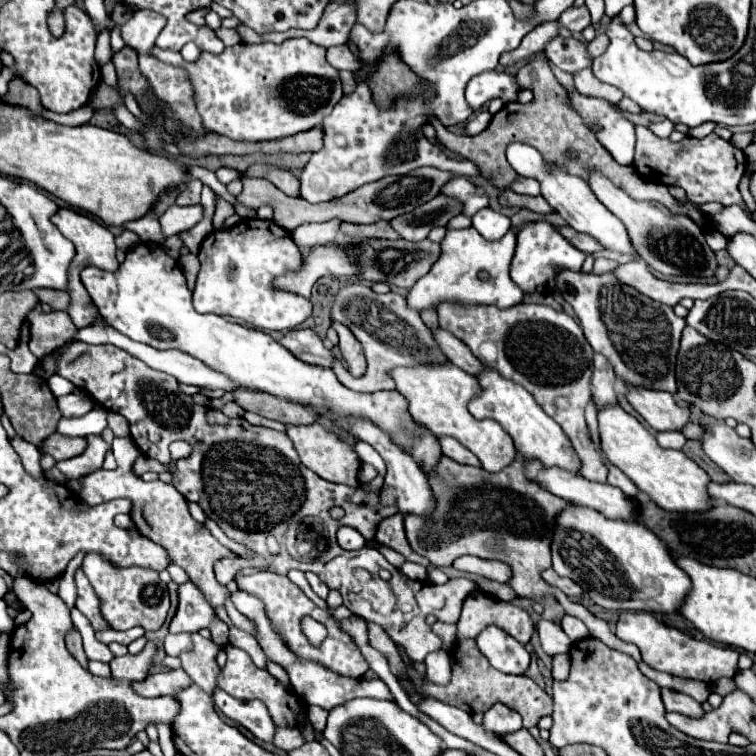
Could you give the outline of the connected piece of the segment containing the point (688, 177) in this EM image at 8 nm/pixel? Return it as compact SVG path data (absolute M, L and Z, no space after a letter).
M637 125L637 145L635 145L635 169L651 181L663 183L663 185L677 185L687 191L687 199L691 203L703 205L717 201L721 205L739 205L747 213L747 217L753 217L753 213L747 209L741 193L739 193L739 181L747 169L747 157L741 149L733 147L731 141L721 139L719 135L711 133L703 139L685 137L679 143L673 143L669 139L657 137L651 129Z

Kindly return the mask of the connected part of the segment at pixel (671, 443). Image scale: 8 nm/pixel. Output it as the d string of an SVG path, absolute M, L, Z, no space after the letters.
M667 431L667 433L657 433L657 443L661 447L667 447L667 449L681 449L685 445L685 435L679 433L679 431Z

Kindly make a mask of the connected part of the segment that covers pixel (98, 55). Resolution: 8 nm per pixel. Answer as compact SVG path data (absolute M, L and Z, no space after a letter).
M101 31L99 39L97 39L97 49L95 49L95 59L99 65L103 65L105 61L109 61L113 55L111 51L111 43L109 43L109 31Z

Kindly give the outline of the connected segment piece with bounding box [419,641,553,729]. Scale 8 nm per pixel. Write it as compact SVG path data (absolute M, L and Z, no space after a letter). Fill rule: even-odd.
M463 641L451 649L451 665L453 665L453 677L451 677L449 685L437 687L437 685L425 681L423 689L419 689L423 693L423 697L439 699L443 703L461 707L469 713L487 711L487 707L491 707L493 703L503 703L521 715L523 727L526 729L536 726L540 718L547 715L547 707L553 707L553 699L537 683L533 683L529 677L507 675L507 673L495 671L487 663L487 657L475 647L473 641ZM535 707L537 707L537 711L535 711Z

